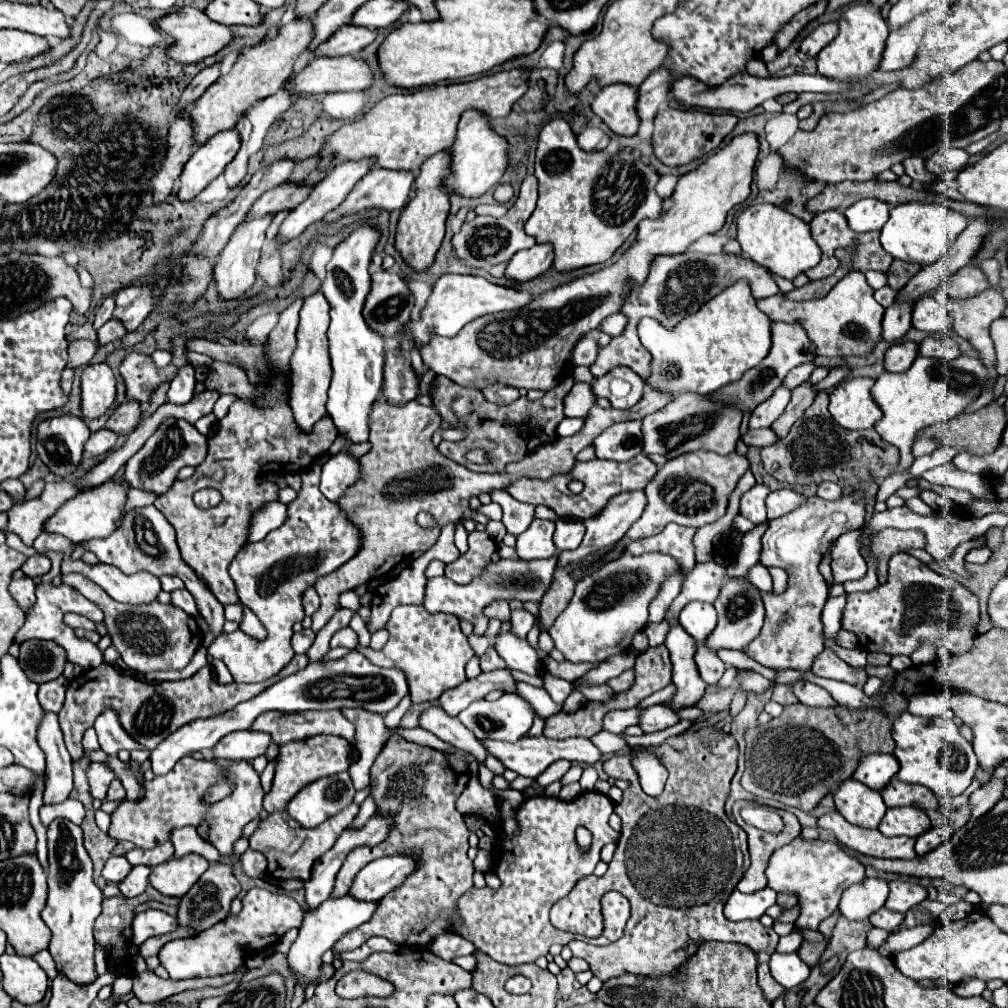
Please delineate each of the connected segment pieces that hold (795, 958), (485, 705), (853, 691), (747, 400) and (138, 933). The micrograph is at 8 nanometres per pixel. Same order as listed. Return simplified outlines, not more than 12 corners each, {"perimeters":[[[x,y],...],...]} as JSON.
{"perimeters":[[[774,952],[770,974],[794,988],[808,978],[810,966],[798,952]],[[518,694],[476,700],[458,720],[476,738],[518,740],[534,708]],[[810,670],[800,672],[832,694],[838,704],[866,708],[872,704],[862,688],[838,680],[818,678]],[[772,322],[772,348],[716,400],[754,410],[792,368],[812,362],[804,326]],[[160,910],[136,914],[132,944],[178,930],[178,920]]]}

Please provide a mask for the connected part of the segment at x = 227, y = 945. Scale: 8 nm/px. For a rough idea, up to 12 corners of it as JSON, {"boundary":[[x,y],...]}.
{"boundary":[[252,888],[242,912],[158,952],[172,980],[236,972],[300,928],[302,908]]}

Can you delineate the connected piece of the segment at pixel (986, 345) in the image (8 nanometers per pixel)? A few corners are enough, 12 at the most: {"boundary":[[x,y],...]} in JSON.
{"boundary":[[990,288],[966,300],[944,300],[952,328],[996,364],[988,334],[1006,310]]}

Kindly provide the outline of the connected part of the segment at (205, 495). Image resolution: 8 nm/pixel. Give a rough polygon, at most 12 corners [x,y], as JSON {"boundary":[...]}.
{"boundary":[[206,488],[194,494],[198,508],[212,508],[222,502],[218,490]]}

